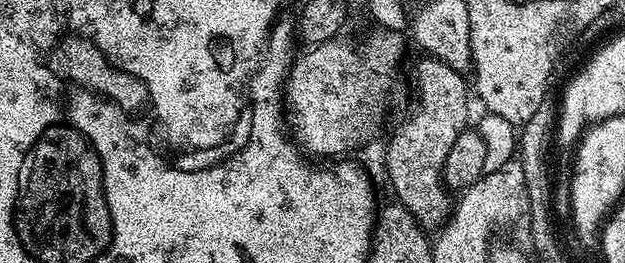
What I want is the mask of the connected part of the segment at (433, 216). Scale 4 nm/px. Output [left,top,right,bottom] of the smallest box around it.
[386,57,468,229]

